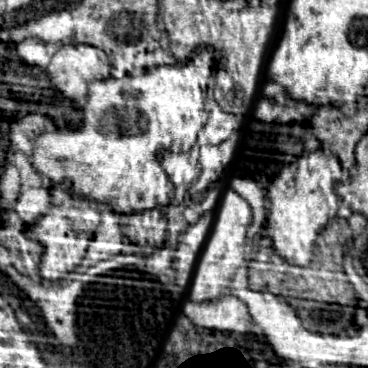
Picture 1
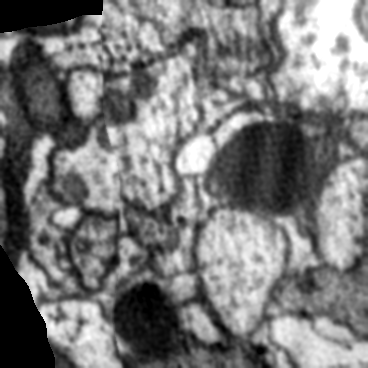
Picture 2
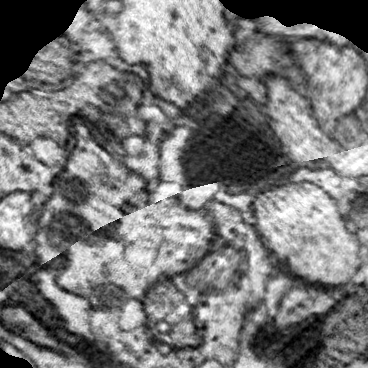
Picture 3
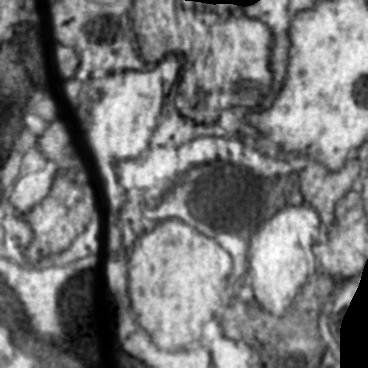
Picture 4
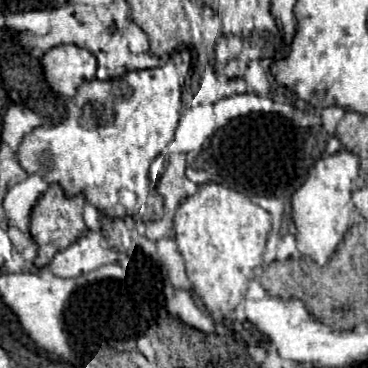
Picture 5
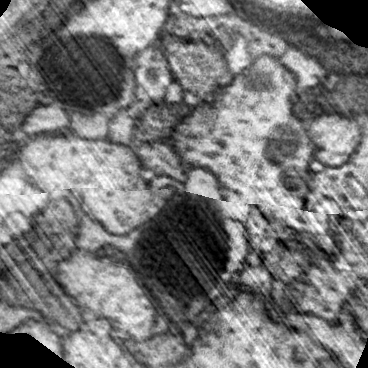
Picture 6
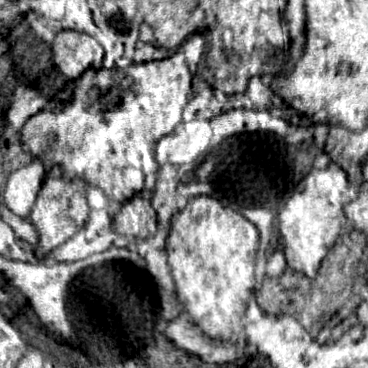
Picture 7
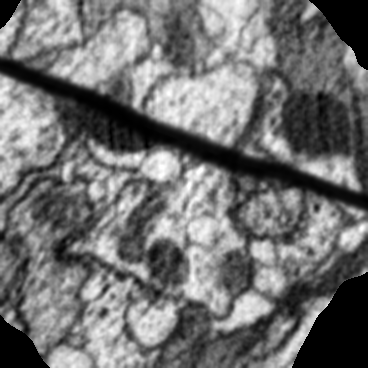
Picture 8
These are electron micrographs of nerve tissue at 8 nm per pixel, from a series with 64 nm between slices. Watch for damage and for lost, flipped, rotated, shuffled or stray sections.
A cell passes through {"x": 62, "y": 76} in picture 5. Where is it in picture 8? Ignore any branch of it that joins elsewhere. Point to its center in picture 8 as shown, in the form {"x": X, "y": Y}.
{"x": 147, "y": 325}

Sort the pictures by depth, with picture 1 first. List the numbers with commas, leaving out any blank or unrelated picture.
1, 4, 7, 5, 6, 2, 3, 8

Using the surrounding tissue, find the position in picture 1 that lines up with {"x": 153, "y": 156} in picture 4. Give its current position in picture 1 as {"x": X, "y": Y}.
{"x": 201, "y": 151}

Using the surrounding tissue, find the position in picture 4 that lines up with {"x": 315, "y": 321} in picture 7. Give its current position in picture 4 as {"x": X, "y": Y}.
{"x": 279, "y": 359}

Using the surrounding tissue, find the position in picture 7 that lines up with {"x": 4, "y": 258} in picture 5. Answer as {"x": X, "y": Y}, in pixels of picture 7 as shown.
{"x": 9, "y": 246}

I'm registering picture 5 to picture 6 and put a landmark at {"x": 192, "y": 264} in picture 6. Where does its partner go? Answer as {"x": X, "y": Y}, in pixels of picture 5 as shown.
{"x": 268, "y": 141}

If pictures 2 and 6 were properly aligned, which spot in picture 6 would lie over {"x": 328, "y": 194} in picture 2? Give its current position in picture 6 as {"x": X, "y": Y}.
{"x": 131, "y": 290}

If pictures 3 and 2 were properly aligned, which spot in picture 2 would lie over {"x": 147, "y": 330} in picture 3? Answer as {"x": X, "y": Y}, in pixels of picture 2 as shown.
{"x": 70, "y": 238}

